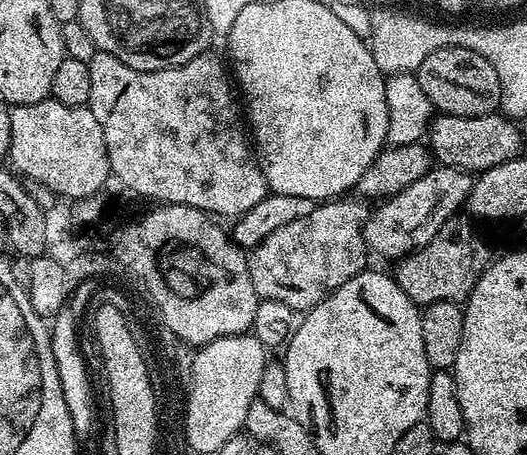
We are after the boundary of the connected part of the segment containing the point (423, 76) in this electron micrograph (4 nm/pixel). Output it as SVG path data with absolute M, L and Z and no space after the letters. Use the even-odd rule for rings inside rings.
M461 47L438 49L424 58L416 72L419 86L427 93L427 101L442 115L454 115L470 119L494 114L501 106L501 90L499 77L495 77L495 69L487 61L487 57L479 57L479 53Z

